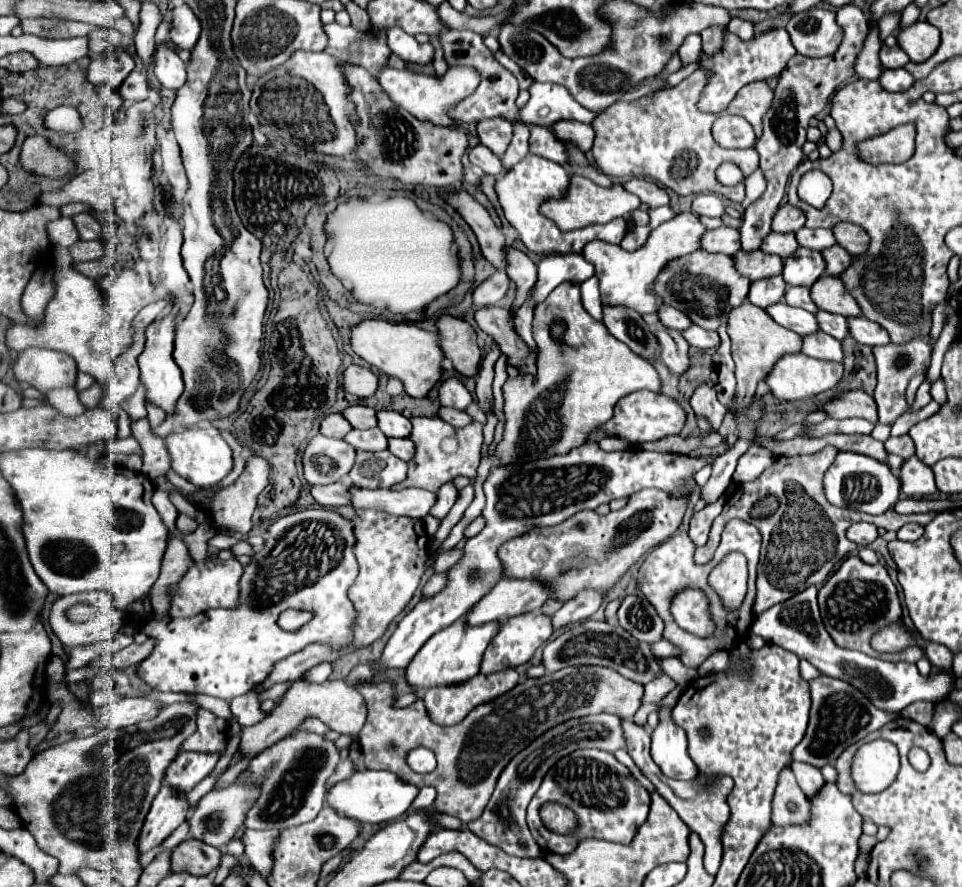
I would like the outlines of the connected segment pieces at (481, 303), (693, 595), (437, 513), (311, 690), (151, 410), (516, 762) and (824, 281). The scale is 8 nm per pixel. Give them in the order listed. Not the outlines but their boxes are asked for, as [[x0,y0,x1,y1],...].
[[472,270,510,308],[670,590,714,636],[430,482,458,520],[238,678,366,760],[147,404,166,427],[468,714,624,856],[810,276,860,316]]

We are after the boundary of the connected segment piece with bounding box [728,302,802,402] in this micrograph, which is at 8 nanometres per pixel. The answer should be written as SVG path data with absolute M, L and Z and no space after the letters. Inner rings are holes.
M742 302L740 306L732 308L728 314L728 336L732 340L732 356L736 362L736 394L740 394L740 402L748 402L756 392L756 384L768 376L774 362L784 354L800 352L802 338L788 328L772 322L762 308L752 306L750 302Z

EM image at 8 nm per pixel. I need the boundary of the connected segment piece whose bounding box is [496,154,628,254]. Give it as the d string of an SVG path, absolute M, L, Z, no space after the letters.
M528 154L510 172L506 172L506 176L496 180L496 194L504 210L504 216L518 230L518 236L526 244L526 248L538 254L568 254L568 252L582 252L582 248L596 238L606 240L610 244L620 244L628 232L626 218L614 218L612 222L606 224L592 224L580 230L562 232L550 218L540 214L540 206L548 200L562 200L568 192L568 186L570 186L570 176L564 170L564 166L548 162L546 158L536 158L534 154Z

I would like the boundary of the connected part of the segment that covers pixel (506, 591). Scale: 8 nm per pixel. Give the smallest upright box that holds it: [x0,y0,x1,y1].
[466,578,552,626]

